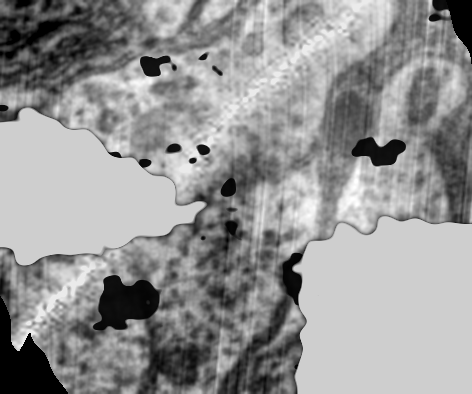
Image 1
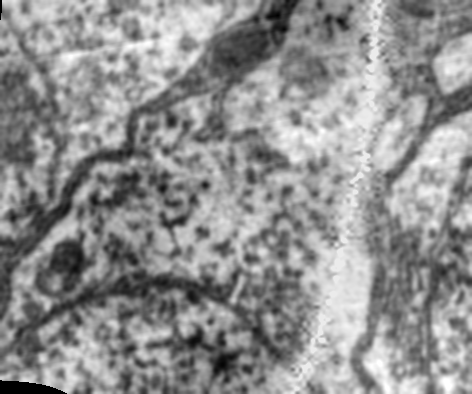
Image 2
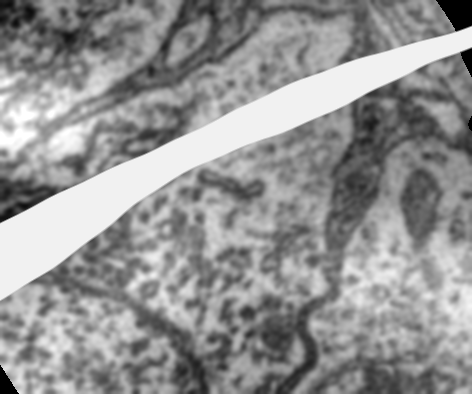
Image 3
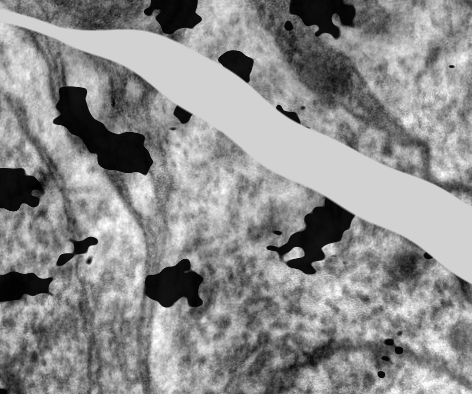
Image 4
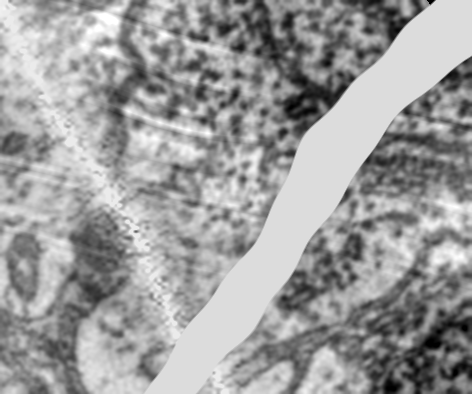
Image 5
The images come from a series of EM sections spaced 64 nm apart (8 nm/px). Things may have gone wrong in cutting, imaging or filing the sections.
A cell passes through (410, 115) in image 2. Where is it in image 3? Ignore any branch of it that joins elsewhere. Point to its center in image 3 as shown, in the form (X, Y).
(195, 34)

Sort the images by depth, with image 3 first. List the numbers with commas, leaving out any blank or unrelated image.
3, 4, 2, 5, 1

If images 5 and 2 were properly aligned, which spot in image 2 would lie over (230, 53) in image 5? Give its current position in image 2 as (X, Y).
(151, 242)

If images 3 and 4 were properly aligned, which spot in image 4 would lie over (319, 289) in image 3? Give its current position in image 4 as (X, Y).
(413, 158)

